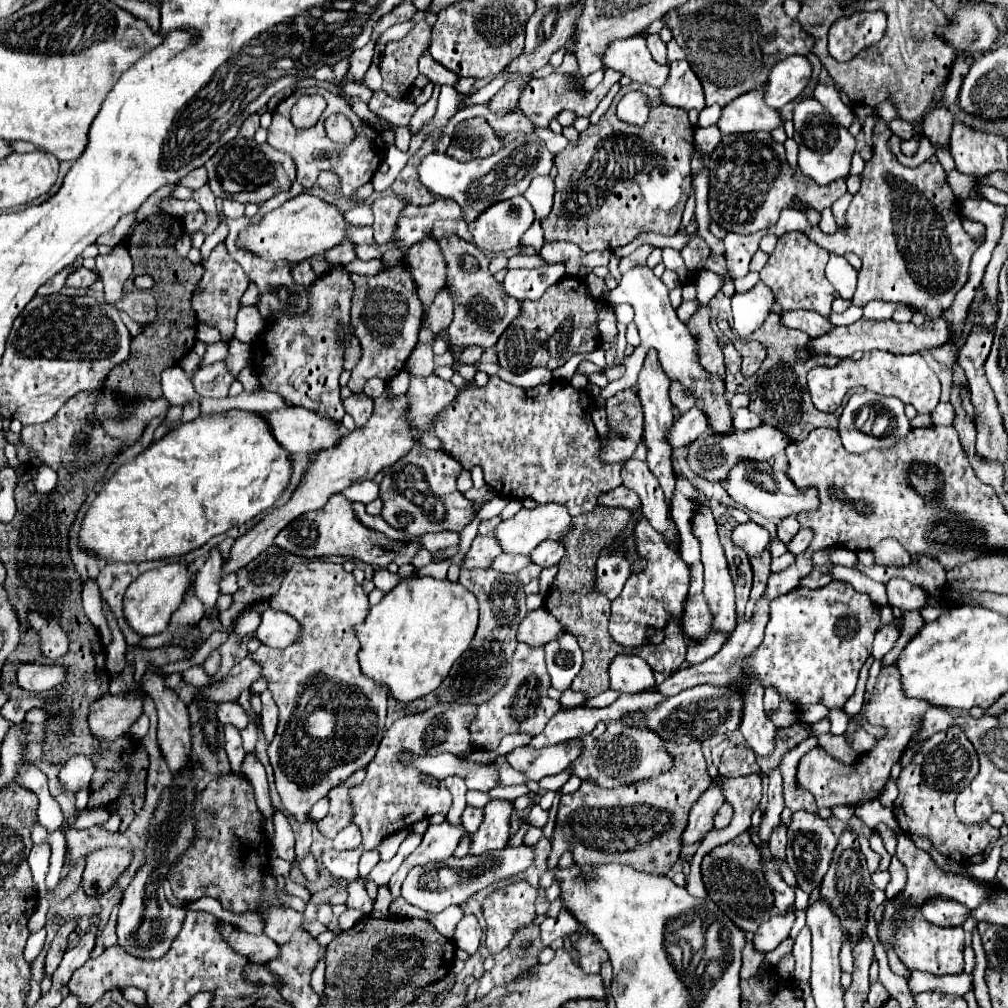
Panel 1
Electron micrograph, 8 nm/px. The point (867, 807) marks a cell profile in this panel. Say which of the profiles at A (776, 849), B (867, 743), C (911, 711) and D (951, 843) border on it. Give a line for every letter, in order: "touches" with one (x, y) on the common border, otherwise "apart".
A: apart
B: apart
C: touches (864, 800)
D: touches (895, 817)

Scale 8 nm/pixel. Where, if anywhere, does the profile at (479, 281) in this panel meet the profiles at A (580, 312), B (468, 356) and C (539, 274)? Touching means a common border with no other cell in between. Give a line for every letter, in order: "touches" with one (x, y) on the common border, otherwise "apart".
A: touches (510, 324)
B: touches (474, 345)
C: touches (508, 294)

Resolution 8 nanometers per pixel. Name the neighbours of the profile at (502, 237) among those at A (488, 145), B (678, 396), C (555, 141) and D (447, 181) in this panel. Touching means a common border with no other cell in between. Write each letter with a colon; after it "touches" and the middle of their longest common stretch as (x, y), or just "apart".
A: apart
B: apart
C: apart
D: touches (494, 204)

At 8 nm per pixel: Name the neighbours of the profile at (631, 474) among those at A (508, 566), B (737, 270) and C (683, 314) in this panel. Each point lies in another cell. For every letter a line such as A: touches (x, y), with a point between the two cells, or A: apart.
A: apart
B: apart
C: apart

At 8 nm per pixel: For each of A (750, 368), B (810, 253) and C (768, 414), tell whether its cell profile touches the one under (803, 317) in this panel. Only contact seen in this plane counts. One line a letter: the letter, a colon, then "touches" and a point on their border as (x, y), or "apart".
A: apart
B: touches (807, 310)
C: touches (793, 328)

